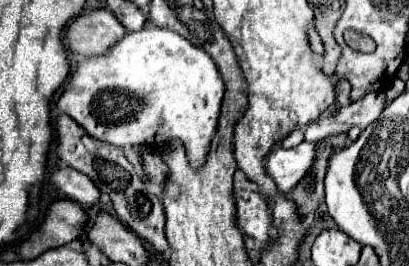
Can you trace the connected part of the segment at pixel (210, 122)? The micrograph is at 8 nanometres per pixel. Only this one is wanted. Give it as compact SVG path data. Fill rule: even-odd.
M152 27L126 33L106 53L76 63L76 69L68 77L66 91L56 101L56 107L60 113L70 115L76 123L80 123L80 127L84 127L88 135L116 147L132 147L136 143L146 143L152 149L160 151L170 137L176 137L184 143L192 167L200 167L204 163L212 135L216 133L222 95L224 81L220 79L214 61L204 55L202 49L194 47L174 31Z

